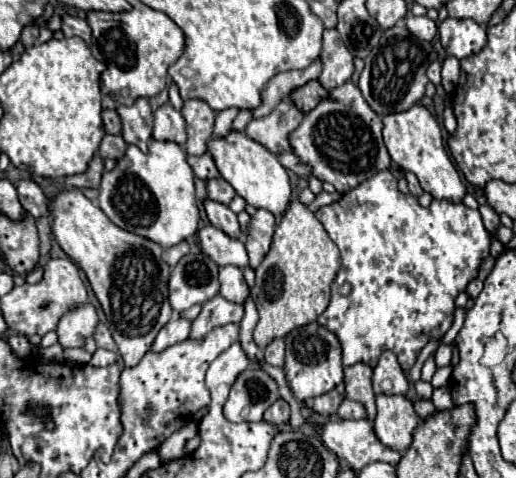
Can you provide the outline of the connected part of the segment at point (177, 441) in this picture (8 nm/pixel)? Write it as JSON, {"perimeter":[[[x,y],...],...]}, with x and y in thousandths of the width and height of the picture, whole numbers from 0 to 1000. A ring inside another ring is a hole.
{"perimeter":[[[362,881],[362,889],[355,889],[355,897],[339,902],[312,935],[308,935],[308,952],[312,952],[312,964],[331,964],[331,960],[343,960],[355,952],[355,931],[366,914],[378,914],[382,910],[382,889],[374,881]]]}

